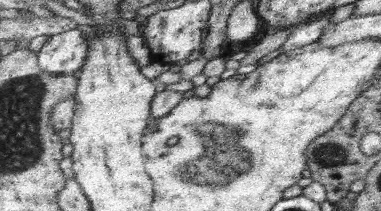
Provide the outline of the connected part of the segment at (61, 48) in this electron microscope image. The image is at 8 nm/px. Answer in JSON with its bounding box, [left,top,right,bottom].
[38,30,91,76]

